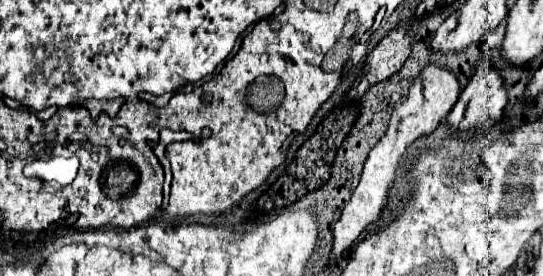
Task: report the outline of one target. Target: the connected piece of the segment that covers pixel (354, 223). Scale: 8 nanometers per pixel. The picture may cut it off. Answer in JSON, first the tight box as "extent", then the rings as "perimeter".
{"extent":[332,63,460,259],"perimeter":[[[428,63],[422,73],[418,77],[414,77],[406,99],[394,107],[392,117],[390,117],[390,125],[386,135],[376,143],[376,147],[370,151],[368,161],[364,165],[362,171],[362,179],[352,195],[352,201],[344,207],[340,221],[334,227],[334,249],[332,249],[332,259],[338,259],[346,249],[350,249],[350,245],[360,237],[360,233],[370,225],[376,223],[380,219],[380,213],[384,209],[384,203],[388,199],[388,191],[394,183],[394,173],[396,167],[402,161],[402,153],[406,153],[406,149],[412,145],[412,141],[420,135],[430,133],[448,113],[450,109],[456,105],[460,95],[460,85],[456,75],[446,69],[446,67],[438,67],[434,63]]]}

